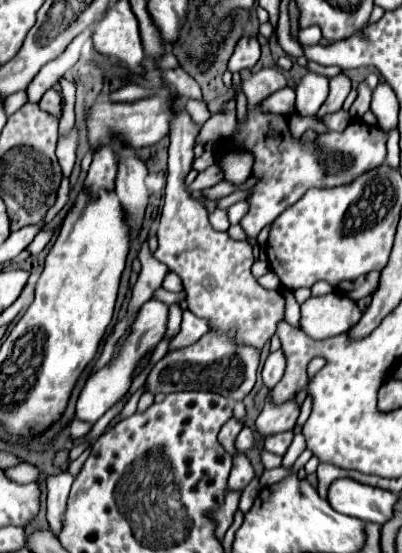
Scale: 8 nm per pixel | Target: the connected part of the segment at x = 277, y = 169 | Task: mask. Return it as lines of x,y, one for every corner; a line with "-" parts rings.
264,68
257,73
253,73
249,69
242,70
243,93
247,98
247,122
239,122
239,130
235,136
225,140
219,148
218,152
242,151
253,152
255,156
255,166
253,166
253,176
259,176
261,182
253,188
253,196
249,198
249,212
247,216
241,220
243,230
247,232
249,238
257,238
257,234
271,224
271,220
275,220
285,208
293,206
309,188
333,188
339,184
349,184
351,180
355,180
355,176
367,168
375,168
385,160
385,132
379,126
369,126
363,120
353,120
345,132
329,132
329,134
319,134
317,142
301,146
299,140
291,138
289,132
289,124
285,116
279,114
263,114
257,106
270,96
273,92
283,88
283,74
281,70
275,68

